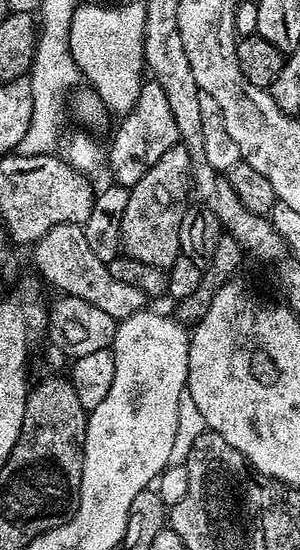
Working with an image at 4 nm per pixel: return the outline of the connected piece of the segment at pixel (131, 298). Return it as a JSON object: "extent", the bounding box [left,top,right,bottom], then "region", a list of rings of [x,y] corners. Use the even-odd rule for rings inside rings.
{"extent":[31,224,146,321],"region":[[[81,224],[54,225],[54,229],[50,229],[50,233],[39,239],[31,251],[41,277],[50,286],[57,287],[57,292],[73,295],[82,301],[90,301],[90,305],[103,309],[118,321],[130,317],[135,311],[145,310],[146,296],[138,289],[134,289],[134,285],[122,285],[122,281],[114,281],[114,277],[110,277],[108,272],[108,264],[94,257],[90,245],[86,245]]]}

